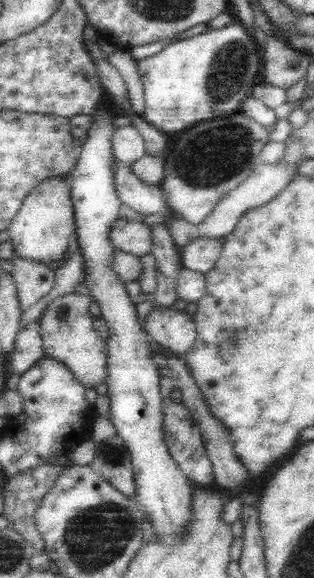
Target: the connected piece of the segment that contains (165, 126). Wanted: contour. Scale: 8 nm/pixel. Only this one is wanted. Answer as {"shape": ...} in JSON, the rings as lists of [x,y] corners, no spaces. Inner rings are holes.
{"shape":[[[236,20],[226,27],[174,41],[160,52],[137,60],[146,104],[142,117],[164,133],[182,133],[203,120],[239,112],[260,71],[260,55],[253,38]]]}

